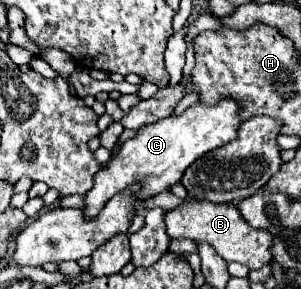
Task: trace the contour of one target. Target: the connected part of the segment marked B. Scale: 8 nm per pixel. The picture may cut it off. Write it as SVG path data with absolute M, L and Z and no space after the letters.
M196 198L184 200L180 206L166 212L164 222L170 238L190 238L194 242L208 242L226 262L240 262L246 264L250 270L262 268L264 264L272 262L270 232L262 228L252 228L234 204L212 204Z

